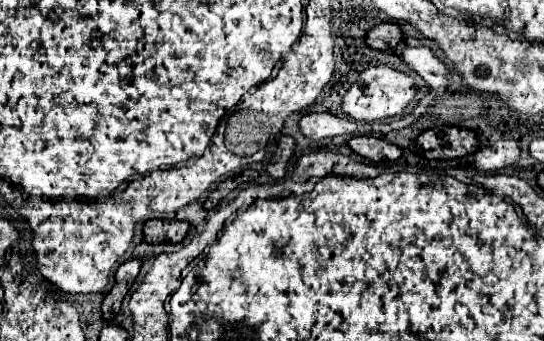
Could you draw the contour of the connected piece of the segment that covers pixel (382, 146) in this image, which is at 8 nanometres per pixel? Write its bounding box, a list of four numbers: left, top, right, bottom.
[347,137,403,163]

